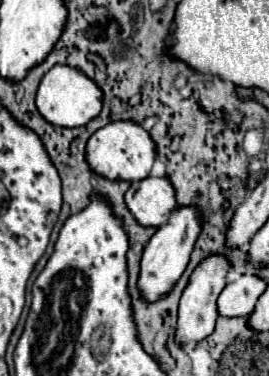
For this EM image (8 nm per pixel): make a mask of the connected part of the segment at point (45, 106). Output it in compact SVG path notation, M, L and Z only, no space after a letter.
M55 65L41 79L35 105L37 105L37 111L41 113L41 117L51 125L81 127L99 115L101 101L103 101L103 91L89 77L85 77L77 69L71 69L69 65Z

